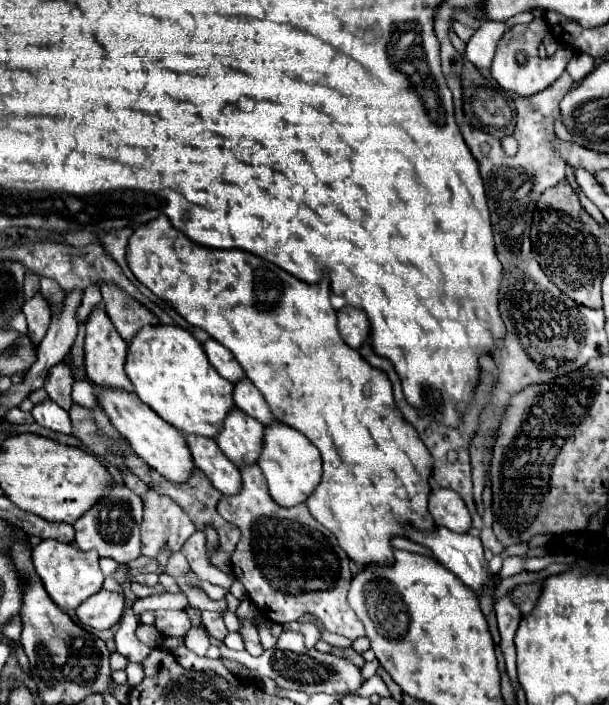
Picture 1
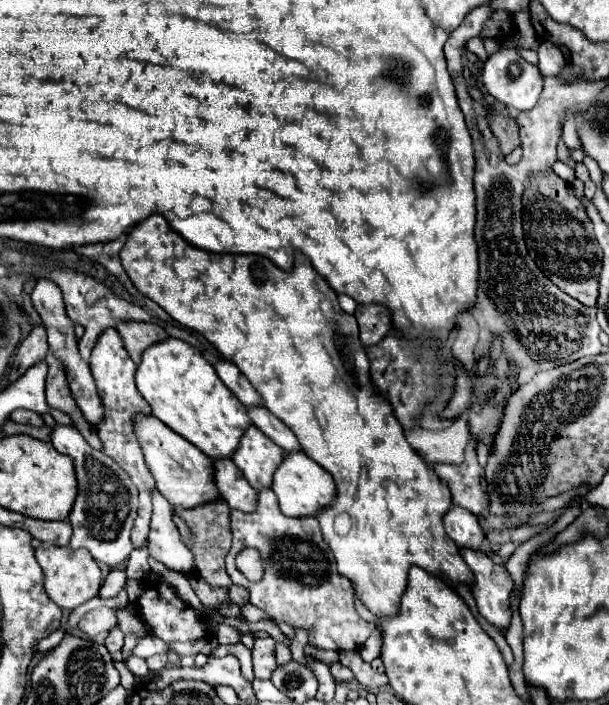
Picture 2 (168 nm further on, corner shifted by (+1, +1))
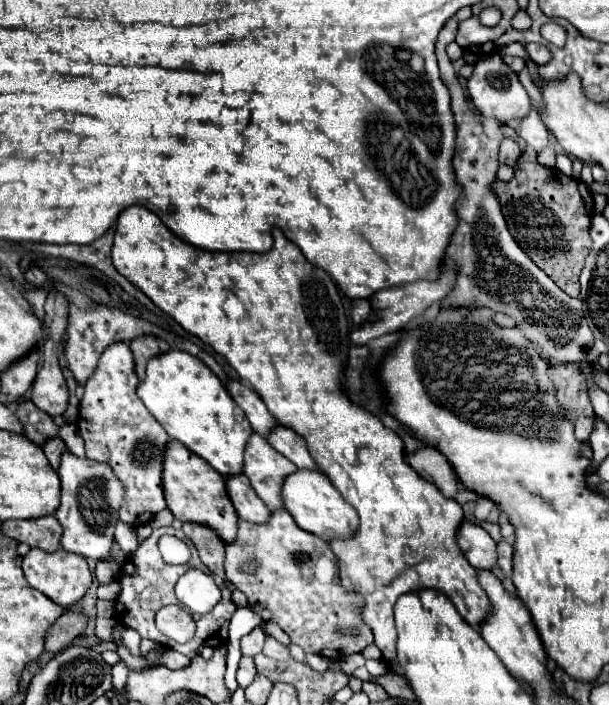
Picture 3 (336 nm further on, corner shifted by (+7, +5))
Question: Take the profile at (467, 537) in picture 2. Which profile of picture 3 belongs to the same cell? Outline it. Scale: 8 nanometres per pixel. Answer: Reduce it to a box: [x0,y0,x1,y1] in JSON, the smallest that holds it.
[457,521,497,571]

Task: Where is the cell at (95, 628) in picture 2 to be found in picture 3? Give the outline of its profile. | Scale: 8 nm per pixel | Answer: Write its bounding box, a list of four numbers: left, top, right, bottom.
[45,611,87,653]

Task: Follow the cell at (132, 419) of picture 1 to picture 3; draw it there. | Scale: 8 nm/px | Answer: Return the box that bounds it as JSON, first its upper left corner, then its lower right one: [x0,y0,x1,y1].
[163,441,239,545]

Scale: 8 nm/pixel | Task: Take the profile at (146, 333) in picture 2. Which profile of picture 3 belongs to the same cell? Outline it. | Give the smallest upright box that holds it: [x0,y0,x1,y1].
[131,335,171,377]

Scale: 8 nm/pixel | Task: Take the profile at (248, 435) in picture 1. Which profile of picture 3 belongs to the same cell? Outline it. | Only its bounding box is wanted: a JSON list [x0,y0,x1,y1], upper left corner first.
[245,433,297,511]

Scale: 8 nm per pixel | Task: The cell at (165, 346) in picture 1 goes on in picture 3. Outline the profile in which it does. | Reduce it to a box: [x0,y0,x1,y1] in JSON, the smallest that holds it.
[137,349,253,477]

